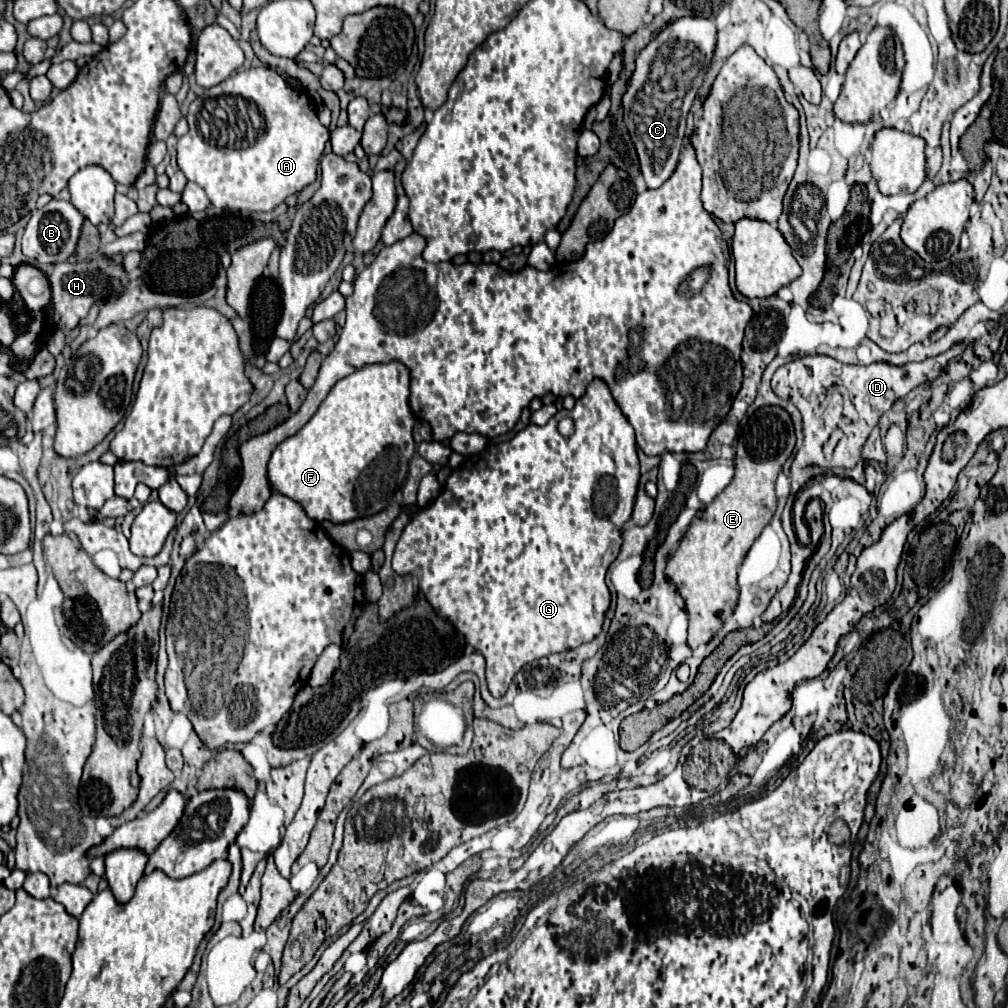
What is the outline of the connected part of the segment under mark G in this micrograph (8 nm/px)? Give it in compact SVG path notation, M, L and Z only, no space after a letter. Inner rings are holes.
M600 378L592 380L586 394L580 400L576 400L576 406L572 410L560 410L560 412L566 412L566 416L570 416L576 426L576 432L566 440L558 432L558 422L560 422L562 414L554 414L548 420L548 424L544 424L544 426L528 424L512 440L494 444L494 446L486 448L484 452L466 458L452 472L452 476L448 478L446 488L440 492L440 496L430 506L426 506L422 512L418 512L412 518L412 522L404 528L404 532L396 544L394 558L392 558L392 568L398 574L410 574L410 576L418 578L418 588L426 596L426 600L432 604L432 608L442 618L448 618L456 626L456 630L466 636L466 642L470 646L474 646L478 652L484 654L488 690L494 698L502 698L506 694L512 678L524 664L528 664L536 658L554 654L554 652L578 648L580 644L590 642L600 634L602 624L604 624L604 614L608 612L608 606L610 606L610 590L604 582L604 576L606 576L608 566L618 556L618 550L622 546L620 528L630 518L634 498L636 498L636 488L638 488L638 480L640 480L640 464L638 464L638 454L636 454L634 428L628 422L628 418L620 412L620 406L616 404L616 400L612 400L612 394L608 392L608 384L604 384L604 380L600 380ZM598 494L606 496L606 512L604 512L604 508L598 508L598 502L596 502Z

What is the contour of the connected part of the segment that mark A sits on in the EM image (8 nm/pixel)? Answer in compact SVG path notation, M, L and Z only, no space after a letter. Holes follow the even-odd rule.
M260 66L260 68L250 68L250 70L242 70L242 72L236 72L232 74L228 80L224 80L222 84L210 88L204 92L204 96L196 98L190 108L188 108L188 134L186 136L180 136L178 138L178 144L176 144L176 150L178 150L178 168L184 172L184 176L190 180L190 182L196 182L200 188L204 188L208 200L216 206L216 208L230 208L230 210L236 210L236 212L242 212L242 210L250 210L250 212L270 212L272 208L276 208L278 204L282 204L290 194L298 194L304 186L312 184L316 180L316 170L318 170L318 162L320 162L320 156L322 156L322 150L324 150L324 144L330 140L330 134L328 130L318 122L318 116L316 116L316 106L312 104L310 96L302 90L302 88L292 88L278 72L274 72L272 68L268 66ZM202 120L210 122L210 128L212 124L218 128L222 122L224 122L224 132L218 132L218 138L214 138L210 134L210 128L206 128L206 132L200 132L202 128Z

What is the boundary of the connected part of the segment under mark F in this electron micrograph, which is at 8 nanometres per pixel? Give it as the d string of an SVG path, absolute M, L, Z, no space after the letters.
M392 360L388 364L366 364L364 368L358 368L354 374L338 380L334 384L334 388L330 390L330 394L326 396L326 400L320 404L320 408L316 410L316 414L310 418L310 422L298 430L294 436L286 438L284 442L280 442L270 458L270 464L268 464L268 478L270 478L270 484L274 486L276 492L296 500L302 504L302 508L306 510L306 514L316 520L316 522L322 522L322 520L332 520L336 524L340 522L350 522L350 520L356 520L356 518L364 518L364 516L372 516L380 510L384 510L390 502L390 498L394 496L394 492L398 490L398 482L402 484L402 480L406 478L406 472L408 472L408 458L412 458L414 454L414 438L412 438L412 428L414 428L414 414L410 410L410 404L408 404L408 396L410 396L410 372L408 368L404 368L404 364L400 364L398 360Z

